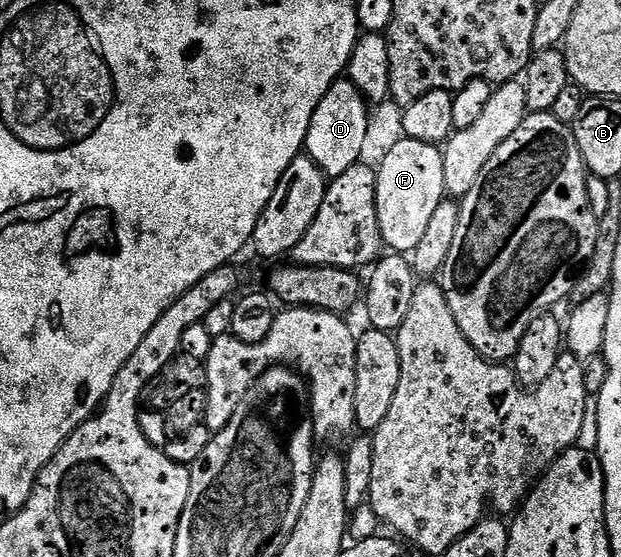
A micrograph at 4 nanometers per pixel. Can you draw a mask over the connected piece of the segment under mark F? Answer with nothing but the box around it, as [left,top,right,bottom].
[375,139,445,255]

